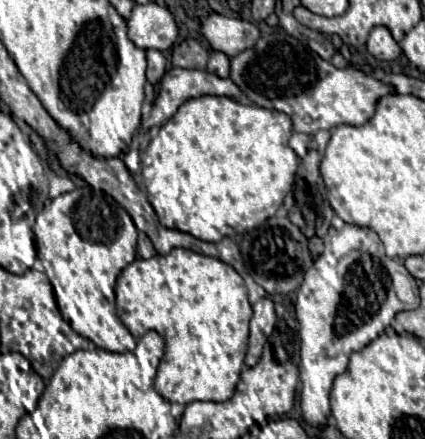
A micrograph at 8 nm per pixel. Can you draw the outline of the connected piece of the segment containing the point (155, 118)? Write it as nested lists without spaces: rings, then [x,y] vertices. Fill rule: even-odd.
[[[174,67],[162,77],[158,97],[154,101],[154,107],[152,107],[152,115],[148,119],[144,119],[142,125],[144,127],[162,125],[162,123],[166,123],[166,119],[170,119],[170,115],[174,115],[174,111],[184,101],[194,99],[194,97],[204,97],[204,95],[222,95],[222,97],[230,97],[230,99],[236,99],[236,101],[242,101],[242,97],[244,97],[240,87],[232,79],[222,79],[222,77],[218,77],[218,75],[214,75],[206,69],[180,69],[180,67]]]

